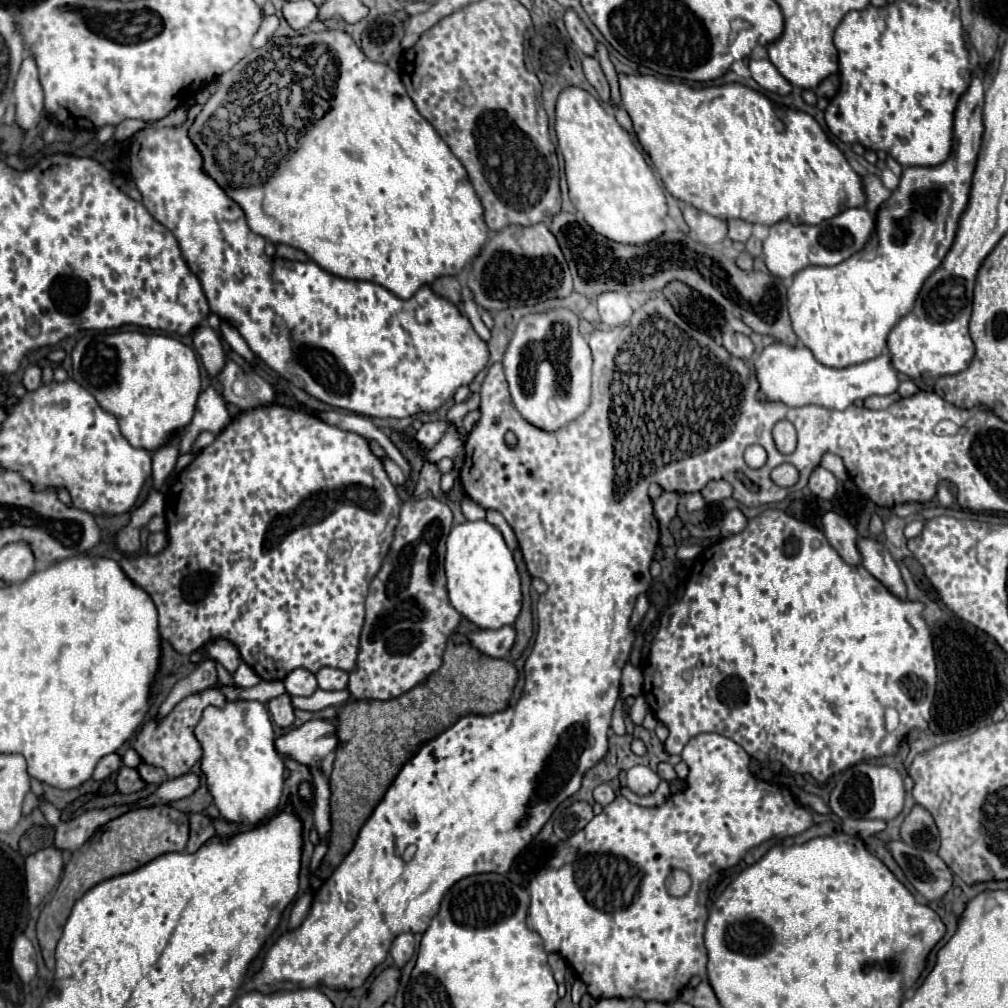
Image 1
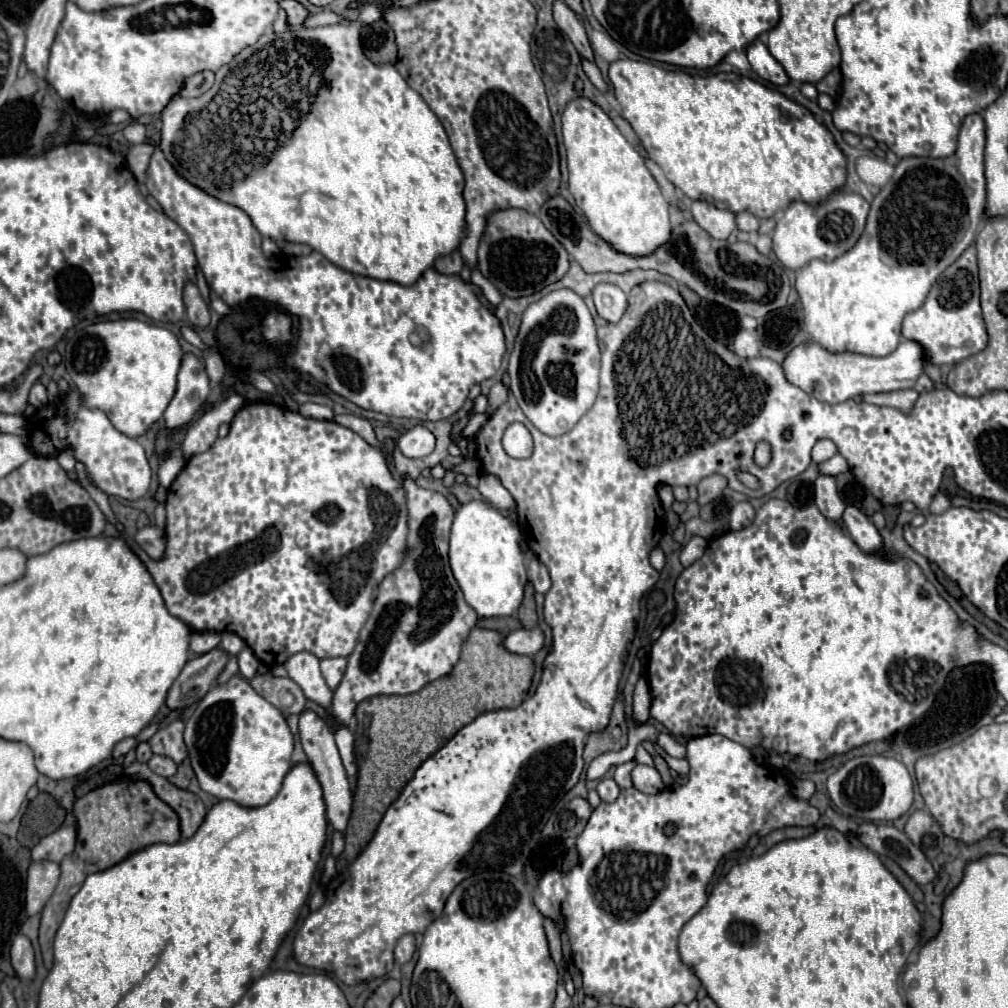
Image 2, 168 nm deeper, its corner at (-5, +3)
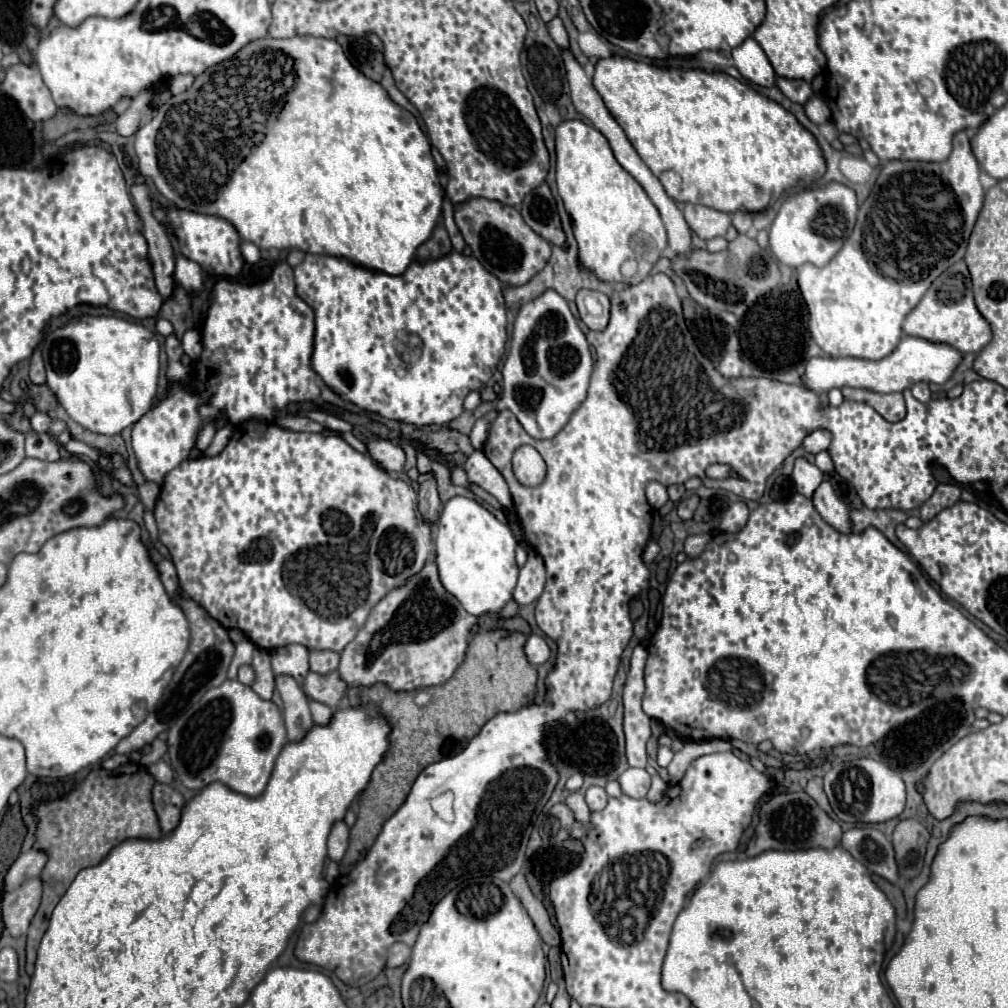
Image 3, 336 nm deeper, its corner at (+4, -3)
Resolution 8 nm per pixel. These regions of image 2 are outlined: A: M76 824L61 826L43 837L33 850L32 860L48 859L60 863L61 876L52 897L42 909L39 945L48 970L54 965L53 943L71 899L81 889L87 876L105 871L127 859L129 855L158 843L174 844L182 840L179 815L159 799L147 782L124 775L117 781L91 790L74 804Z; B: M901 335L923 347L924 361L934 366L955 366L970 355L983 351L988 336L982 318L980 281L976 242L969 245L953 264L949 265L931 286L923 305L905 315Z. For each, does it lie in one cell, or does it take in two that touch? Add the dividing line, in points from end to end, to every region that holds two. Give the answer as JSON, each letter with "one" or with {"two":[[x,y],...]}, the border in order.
{"A":{"two":[[77,823],[74,849],[59,862]]},"B":"one"}

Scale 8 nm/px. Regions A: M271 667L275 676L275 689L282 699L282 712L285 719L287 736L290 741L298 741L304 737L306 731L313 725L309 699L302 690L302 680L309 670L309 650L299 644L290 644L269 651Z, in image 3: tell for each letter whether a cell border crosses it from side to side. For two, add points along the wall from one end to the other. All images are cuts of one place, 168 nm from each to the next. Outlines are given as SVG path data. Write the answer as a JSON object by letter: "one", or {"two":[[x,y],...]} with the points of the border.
{"A":{"two":[[275,676],[278,674],[289,674],[300,684]]}}

